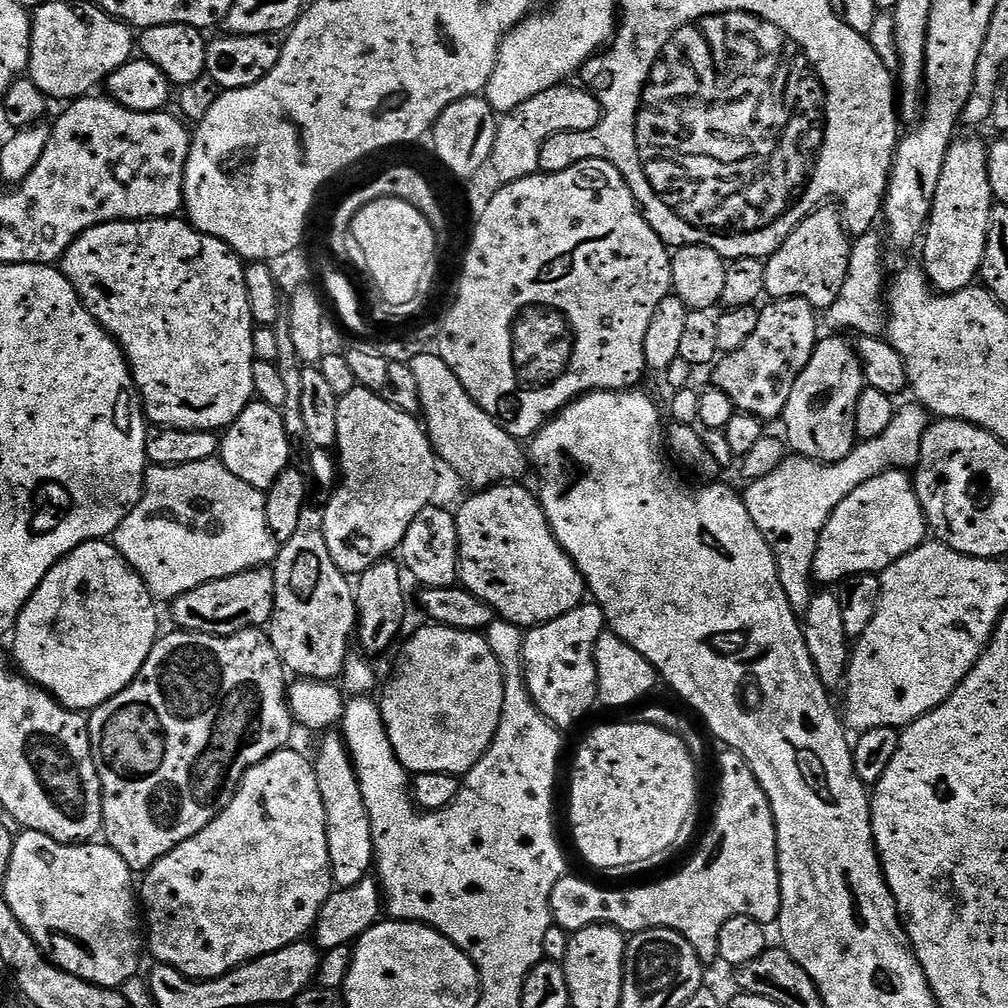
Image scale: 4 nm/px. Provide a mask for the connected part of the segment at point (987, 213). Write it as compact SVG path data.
M968 134L965 140L960 139L953 139L948 147L946 162L938 178L938 190L934 194L932 212L928 215L926 231L922 236L923 273L928 283L940 294L961 292L979 277L994 207L988 169L989 145L983 144L976 134Z

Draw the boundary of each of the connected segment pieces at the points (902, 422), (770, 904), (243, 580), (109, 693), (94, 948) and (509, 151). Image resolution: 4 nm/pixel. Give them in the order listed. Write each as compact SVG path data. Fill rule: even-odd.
M918 402L899 405L885 432L874 439L859 441L844 459L834 463L808 459L795 454L787 455L770 474L749 481L742 495L754 526L762 530L762 538L770 546L778 566L778 578L790 606L797 614L807 612L814 595L812 563L818 550L818 538L830 514L838 510L838 502L850 498L850 494L870 478L893 470L912 470L920 463L922 438L931 424L930 414Z
M724 750L720 756L720 797L716 800L716 817L712 820L712 829L708 832L708 837L700 844L700 849L696 852L696 857L685 866L681 872L676 872L673 876L668 876L665 880L660 880L657 884L644 884L641 888L624 888L619 892L616 888L599 888L596 884L591 884L588 880L583 880L580 876L572 876L566 874L554 886L554 894L550 898L550 906L552 907L552 918L555 927L564 928L569 934L582 930L591 924L610 924L613 928L619 928L625 934L635 934L637 932L645 932L651 928L669 928L678 934L682 934L682 938L686 938L686 942L690 942L690 946L694 946L694 950L698 954L700 963L705 966L711 966L717 963L720 951L718 950L718 938L722 934L722 926L726 922L730 922L730 918L738 918L739 916L748 916L752 920L759 920L761 924L770 923L772 920L780 919L780 871L778 870L778 850L776 849L776 823L774 822L774 814L770 810L770 802L766 798L766 794L762 790L762 786L758 782L758 778L754 778L754 774L750 770L750 766L745 760L734 751Z
M271 567L218 578L171 601L172 620L177 629L211 636L229 636L247 628L264 628L274 610L274 571Z
M87 540L82 546L78 546L70 554L62 557L46 574L46 578L42 578L38 590L34 590L32 597L25 602L20 616L16 619L14 629L16 641L13 642L12 648L10 647L11 659L23 675L27 676L32 683L37 684L39 688L44 689L45 692L49 692L59 704L81 714L87 713L93 708L100 708L107 700L114 698L122 690L126 690L126 686L130 686L130 682L134 682L134 678L142 670L146 658L150 658L150 650L155 646L162 632L159 622L156 621L156 607L158 607L157 601L145 586L144 579L129 566L126 558L122 558L122 554L115 544L108 540Z
M25 829L21 831L13 841L11 850L10 868L7 876L2 882L2 895L7 898L7 904L14 912L14 916L22 922L22 926L34 938L37 946L42 949L44 956L52 964L58 966L67 973L74 974L75 977L82 978L88 984L98 985L100 988L110 988L113 990L123 987L138 970L140 966L140 948L141 952L144 946L142 939L142 928L138 926L138 898L134 896L135 875L132 868L126 865L122 856L116 850L104 842L85 842L78 845L58 843L56 839L49 835L42 834L40 831L30 831Z
M561 86L542 90L542 94L514 106L514 110L503 113L496 125L494 150L490 163L501 179L502 185L513 184L527 176L540 172L542 146L559 132L581 132L598 126L602 109L587 87L568 88Z

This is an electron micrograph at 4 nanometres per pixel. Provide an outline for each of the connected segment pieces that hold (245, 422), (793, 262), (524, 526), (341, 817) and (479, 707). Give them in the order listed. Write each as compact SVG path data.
M253 402L246 406L246 410L242 410L242 414L238 414L238 418L233 424L223 429L220 436L218 459L226 466L226 470L230 470L230 474L234 474L234 478L242 478L242 482L246 482L246 486L269 490L274 486L279 475L290 467L288 459L292 456L292 444L288 441L288 428L284 425L284 414L281 409L269 404Z
M821 206L815 208L808 217L792 231L790 238L782 242L782 246L772 256L767 257L764 269L766 270L765 293L772 300L785 300L786 298L802 298L810 302L813 308L823 310L831 309L842 294L842 282L848 277L850 254L853 241L844 223L844 217L839 207Z
M505 482L495 484L492 488L473 491L472 497L461 506L460 512L455 513L456 525L458 526L458 540L460 542L460 579L459 583L468 591L473 592L479 600L484 600L492 607L493 613L499 619L509 620L511 624L520 625L521 629L527 630L536 627L538 624L545 624L554 618L562 618L562 614L566 614L570 610L574 610L586 600L586 585L584 583L584 575L578 570L578 566L572 560L572 557L566 554L566 550L556 540L556 535L552 532L550 522L546 518L544 508L540 504L537 493L532 492L520 482Z
M325 735L320 753L314 756L318 778L318 794L322 794L322 806L326 806L326 842L330 846L332 883L336 888L349 888L369 879L374 868L376 851L370 826L370 814L366 802L362 802L362 786L356 777L352 755L344 743L343 735Z
M428 622L425 625L425 628L418 629L408 641L406 641L407 639L403 641L403 644L405 643L404 649L400 652L400 661L396 664L396 673L393 674L392 681L384 688L384 697L379 697L378 700L382 722L386 726L386 734L390 738L390 746L394 746L394 754L398 758L398 762L409 774L422 772L466 774L479 762L482 754L486 754L486 750L494 742L497 730L500 729L502 698L504 697L504 675L494 650L490 650L487 635L458 630L457 628L448 628L445 624L435 622Z

